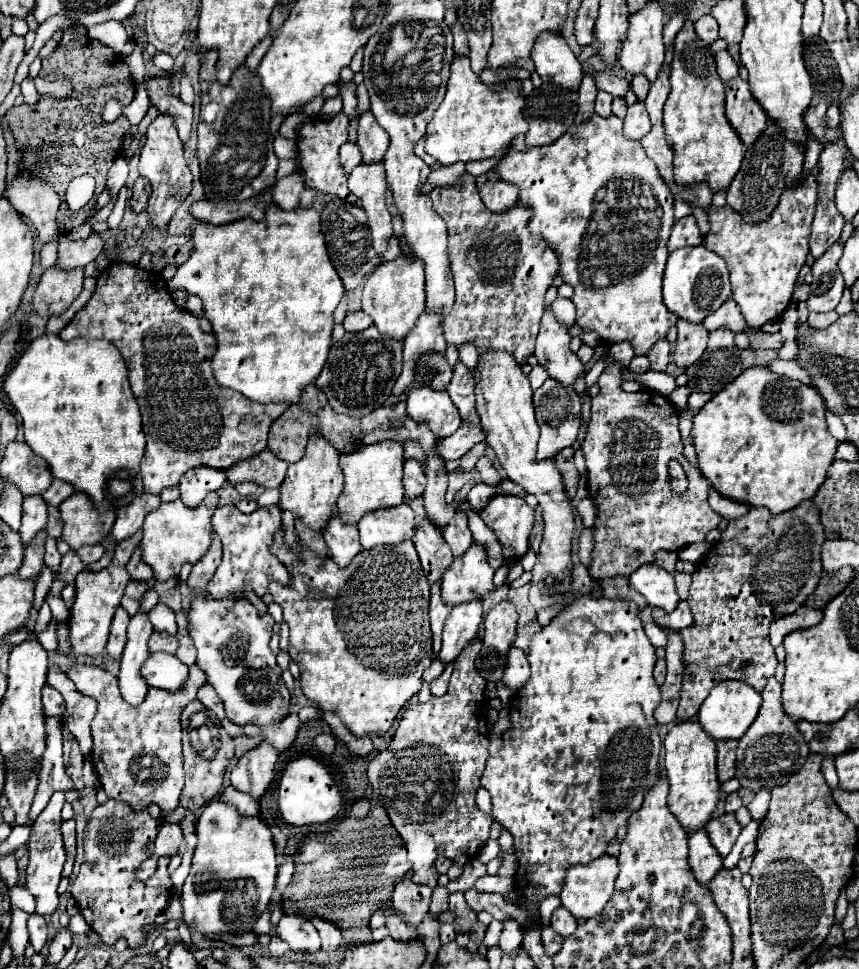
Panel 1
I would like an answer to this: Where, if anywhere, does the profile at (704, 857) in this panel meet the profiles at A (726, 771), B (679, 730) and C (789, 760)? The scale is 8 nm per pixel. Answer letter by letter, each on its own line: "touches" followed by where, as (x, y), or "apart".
A: apart
B: touches (695, 829)
C: apart

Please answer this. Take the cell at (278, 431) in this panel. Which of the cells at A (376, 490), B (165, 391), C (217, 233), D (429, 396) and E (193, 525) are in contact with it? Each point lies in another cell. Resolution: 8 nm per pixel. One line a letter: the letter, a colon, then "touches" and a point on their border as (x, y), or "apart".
A: touches (372, 443)
B: touches (272, 424)
C: touches (300, 394)
D: touches (417, 422)
E: apart

